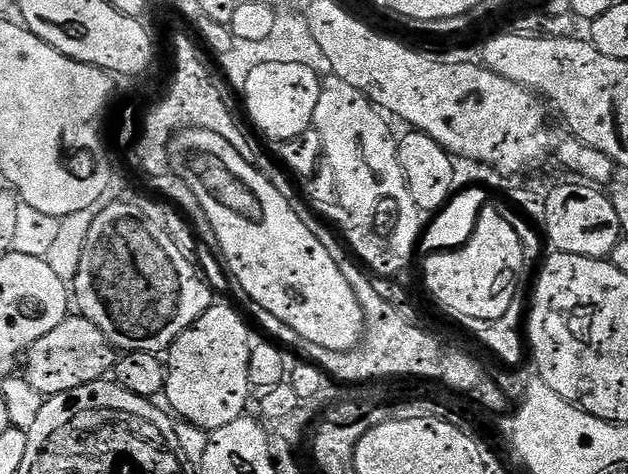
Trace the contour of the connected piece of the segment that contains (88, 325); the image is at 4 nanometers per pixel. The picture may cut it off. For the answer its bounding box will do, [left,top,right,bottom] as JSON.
[25,313,116,397]

